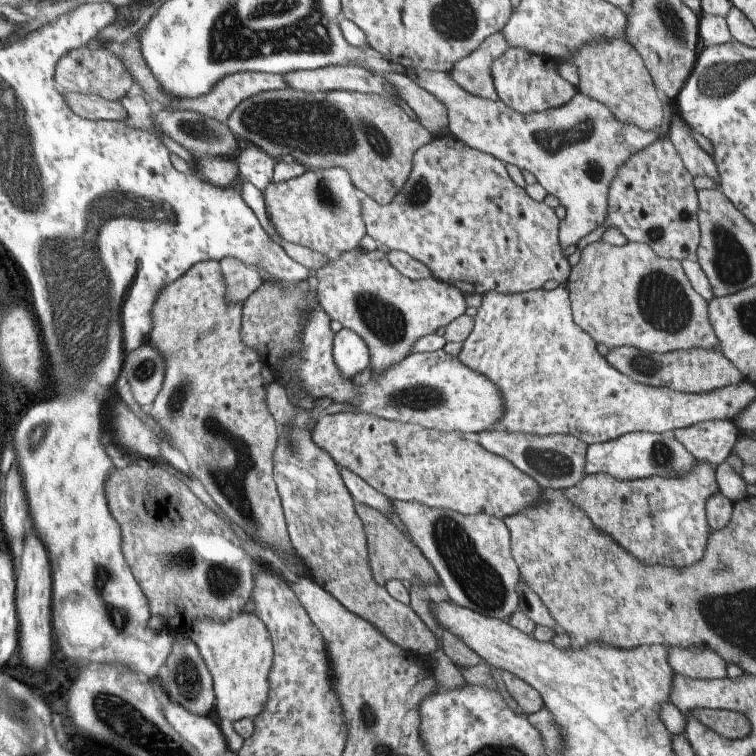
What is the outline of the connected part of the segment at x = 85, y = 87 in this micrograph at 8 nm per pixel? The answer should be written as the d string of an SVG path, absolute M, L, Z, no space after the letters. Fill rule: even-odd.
M82 46L67 52L57 60L53 80L62 91L82 95L95 95L108 101L119 101L132 84L129 72L117 56L106 48Z

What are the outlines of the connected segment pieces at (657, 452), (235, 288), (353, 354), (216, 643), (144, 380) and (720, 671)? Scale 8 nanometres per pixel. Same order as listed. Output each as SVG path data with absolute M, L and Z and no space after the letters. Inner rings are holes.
M672 431L655 434L651 432L625 433L613 440L586 445L585 475L603 473L617 480L635 480L647 476L661 476L661 478L677 478L691 470L697 462L682 444L677 442Z
M235 258L219 260L219 270L225 280L225 302L243 302L262 282L263 276L253 266L247 266Z
M341 328L333 334L331 356L341 376L353 378L369 366L369 350L356 332Z
M241 610L225 622L199 618L193 622L189 636L211 676L211 690L215 696L213 708L217 716L231 722L255 718L269 695L267 672L273 660L271 639L263 622L253 612Z
M143 342L139 344L133 352L124 355L122 361L123 379L129 384L130 392L139 406L149 406L155 400L155 396L160 391L164 370L165 360L163 356L157 352L155 346Z
M667 647L667 664L677 675L691 680L713 680L725 678L725 662L719 654L709 648Z

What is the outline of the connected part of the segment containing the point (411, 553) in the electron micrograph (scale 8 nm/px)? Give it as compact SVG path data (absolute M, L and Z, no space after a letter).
M353 501L355 514L359 517L359 522L363 526L365 542L367 545L367 556L369 556L369 568L371 576L377 584L384 585L387 580L397 579L407 580L411 585L424 586L431 589L435 595L442 591L434 590L434 586L439 584L439 578L433 571L427 558L421 554L412 540L409 540L400 530L398 530L381 512Z

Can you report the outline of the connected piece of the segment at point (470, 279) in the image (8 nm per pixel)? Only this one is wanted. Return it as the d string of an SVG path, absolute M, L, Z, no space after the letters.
M451 134L443 135L442 137L432 137L432 139L423 146L420 146L413 154L411 159L411 172L405 180L405 184L401 190L393 196L393 200L387 204L378 203L369 197L360 195L361 199L361 218L365 225L365 234L369 235L378 245L385 245L389 249L403 251L425 264L431 272L431 276L444 281L447 284L453 285L461 293L465 294L480 294L483 295L489 290L499 292L501 294L519 294L519 292L527 292L527 290L535 290L543 286L543 282L553 279L558 284L564 284L569 276L570 266L567 263L566 256L563 255L562 247L559 244L557 236L557 228L559 219L557 211L549 208L543 201L537 202L531 199L524 188L517 186L505 172L504 163L491 154L485 154L475 149L465 146L461 140L457 140Z

